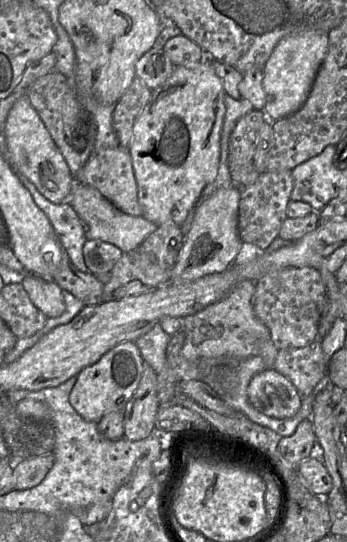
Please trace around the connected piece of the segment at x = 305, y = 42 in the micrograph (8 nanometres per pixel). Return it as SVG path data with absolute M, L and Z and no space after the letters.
M307 31L283 38L263 67L262 85L266 93L263 113L277 121L297 112L307 101L327 53L328 33Z

